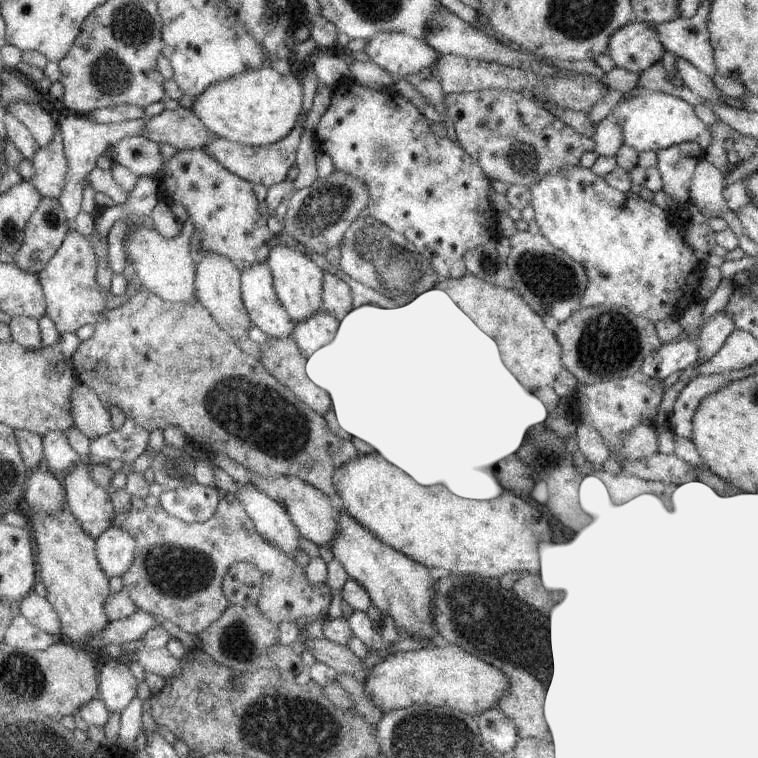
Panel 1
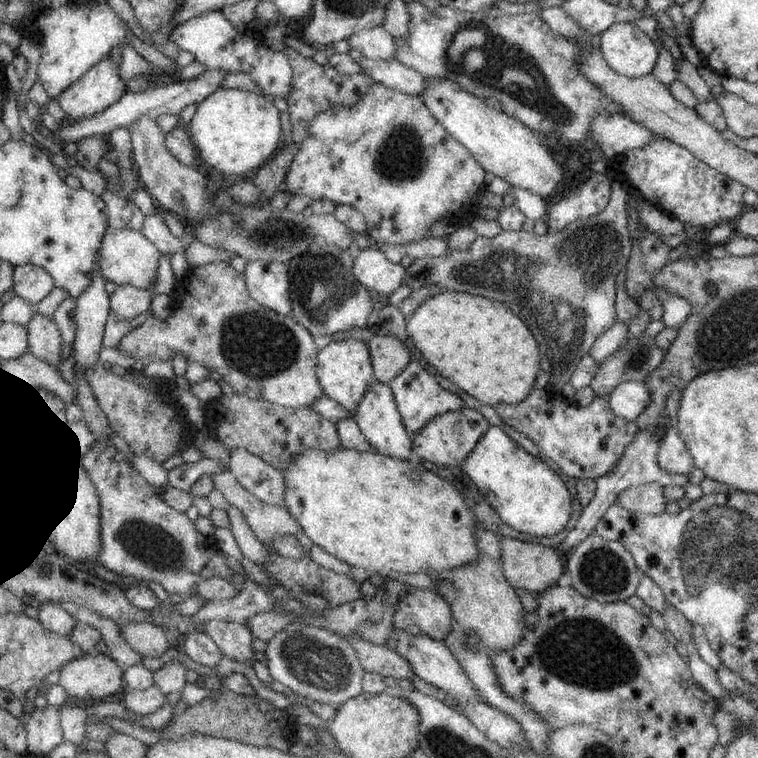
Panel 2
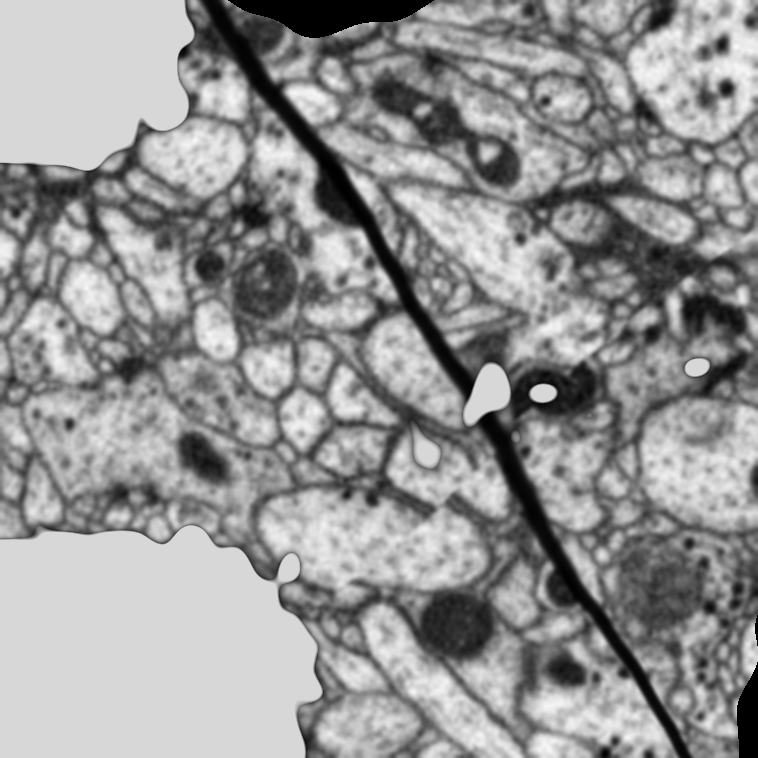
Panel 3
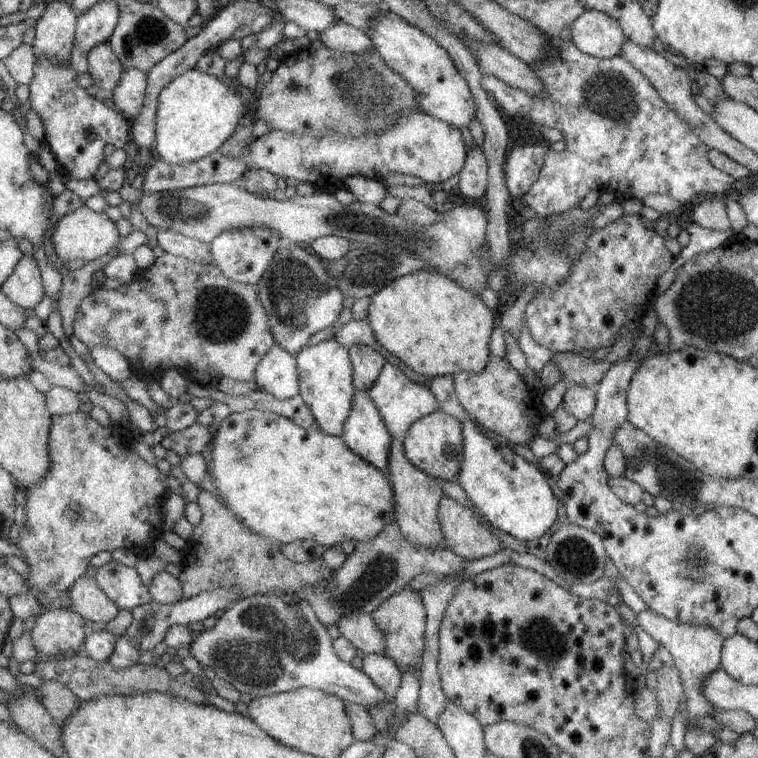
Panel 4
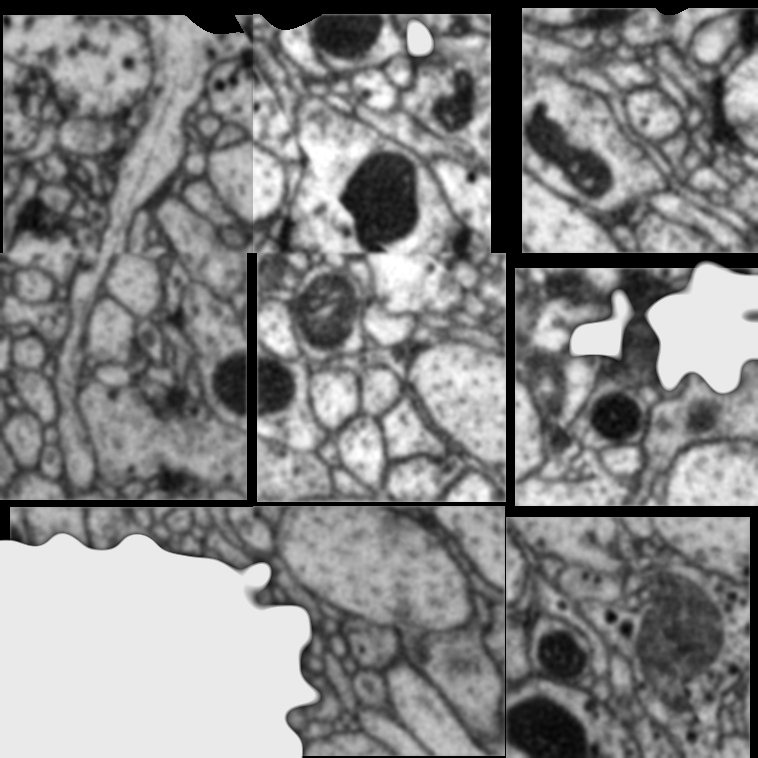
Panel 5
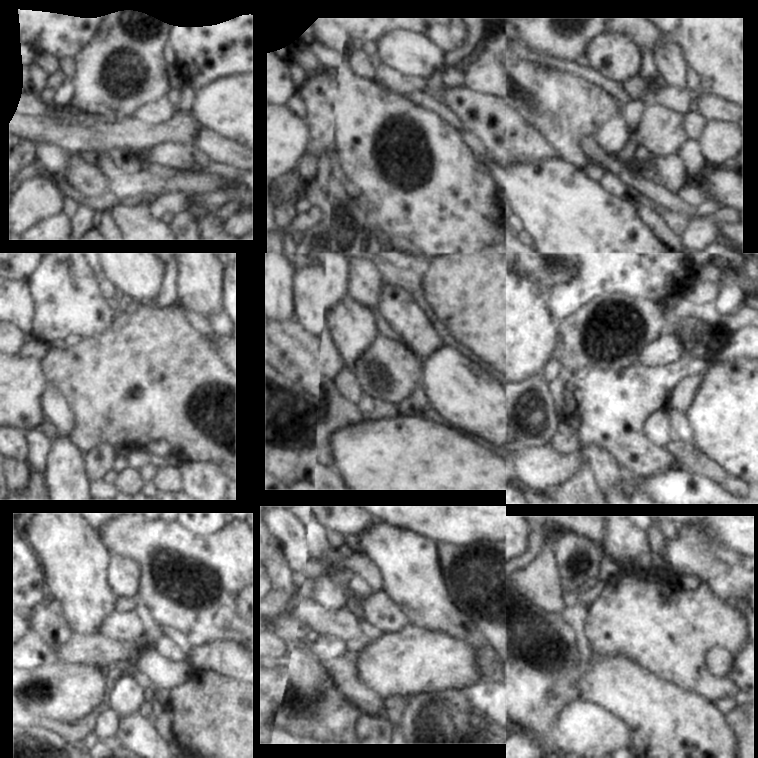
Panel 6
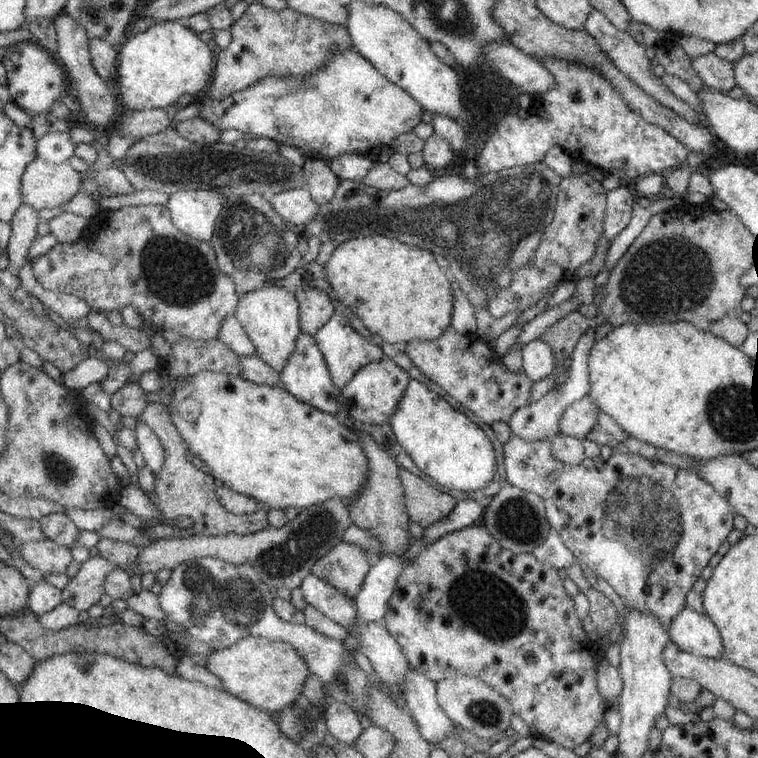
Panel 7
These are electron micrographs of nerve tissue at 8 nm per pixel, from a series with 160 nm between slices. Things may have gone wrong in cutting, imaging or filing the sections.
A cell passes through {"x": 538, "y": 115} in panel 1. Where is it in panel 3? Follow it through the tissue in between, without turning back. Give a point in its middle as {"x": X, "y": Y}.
{"x": 389, "y": 163}

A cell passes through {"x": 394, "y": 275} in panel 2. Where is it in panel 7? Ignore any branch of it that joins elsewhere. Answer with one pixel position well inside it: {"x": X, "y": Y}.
{"x": 296, "y": 207}

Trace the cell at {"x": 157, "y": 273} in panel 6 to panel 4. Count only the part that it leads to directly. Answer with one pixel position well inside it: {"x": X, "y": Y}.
{"x": 86, "y": 234}

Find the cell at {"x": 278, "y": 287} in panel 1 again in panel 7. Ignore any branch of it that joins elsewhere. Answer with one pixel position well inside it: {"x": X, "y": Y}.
{"x": 270, "y": 317}

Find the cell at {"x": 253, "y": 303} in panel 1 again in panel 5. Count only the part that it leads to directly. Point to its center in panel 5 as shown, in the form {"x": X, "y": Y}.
{"x": 272, "y": 323}

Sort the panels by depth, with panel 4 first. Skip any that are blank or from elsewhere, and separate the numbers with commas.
4, 7, 2, 5, 3, 6, 1

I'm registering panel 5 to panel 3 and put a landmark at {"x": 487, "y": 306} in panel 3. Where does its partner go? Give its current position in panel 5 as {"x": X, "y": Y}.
{"x": 567, "y": 320}

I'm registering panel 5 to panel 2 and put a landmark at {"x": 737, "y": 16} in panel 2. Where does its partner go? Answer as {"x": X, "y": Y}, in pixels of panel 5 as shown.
{"x": 756, "y": 85}

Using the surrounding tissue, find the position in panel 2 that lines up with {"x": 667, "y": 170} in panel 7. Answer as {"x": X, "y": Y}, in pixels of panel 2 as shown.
{"x": 734, "y": 210}

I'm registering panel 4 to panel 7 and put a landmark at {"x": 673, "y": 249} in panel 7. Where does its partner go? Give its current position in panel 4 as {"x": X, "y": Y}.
{"x": 722, "y": 283}

